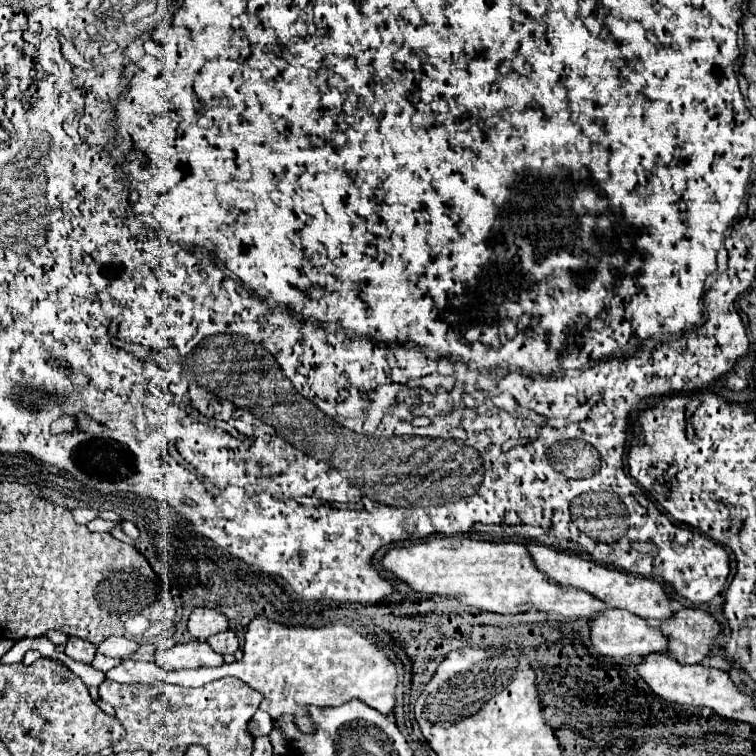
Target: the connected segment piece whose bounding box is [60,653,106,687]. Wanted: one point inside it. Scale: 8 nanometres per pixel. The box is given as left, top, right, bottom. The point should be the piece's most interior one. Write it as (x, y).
(92, 677)

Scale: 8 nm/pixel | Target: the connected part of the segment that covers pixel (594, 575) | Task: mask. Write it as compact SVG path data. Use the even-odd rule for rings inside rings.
M528 545L528 549L530 549L532 559L538 565L538 569L542 573L546 573L548 577L552 577L556 583L580 587L610 607L626 609L642 619L658 619L658 621L670 619L676 613L670 607L670 595L666 593L664 583L660 583L654 577L636 577L636 575L624 573L624 571L618 571L612 567L602 567L596 561L588 561L588 559L582 559L574 553L564 553L560 549L546 547L546 545Z

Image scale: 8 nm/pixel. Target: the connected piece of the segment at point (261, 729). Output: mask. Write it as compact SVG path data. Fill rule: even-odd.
M260 709L256 711L252 719L250 719L250 723L248 723L248 731L254 733L254 737L269 735L272 727L274 727L272 717Z

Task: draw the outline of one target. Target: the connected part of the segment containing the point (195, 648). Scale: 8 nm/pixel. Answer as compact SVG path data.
M190 641L174 645L172 649L158 649L154 653L154 663L164 669L198 669L198 667L216 667L218 653L204 641Z

